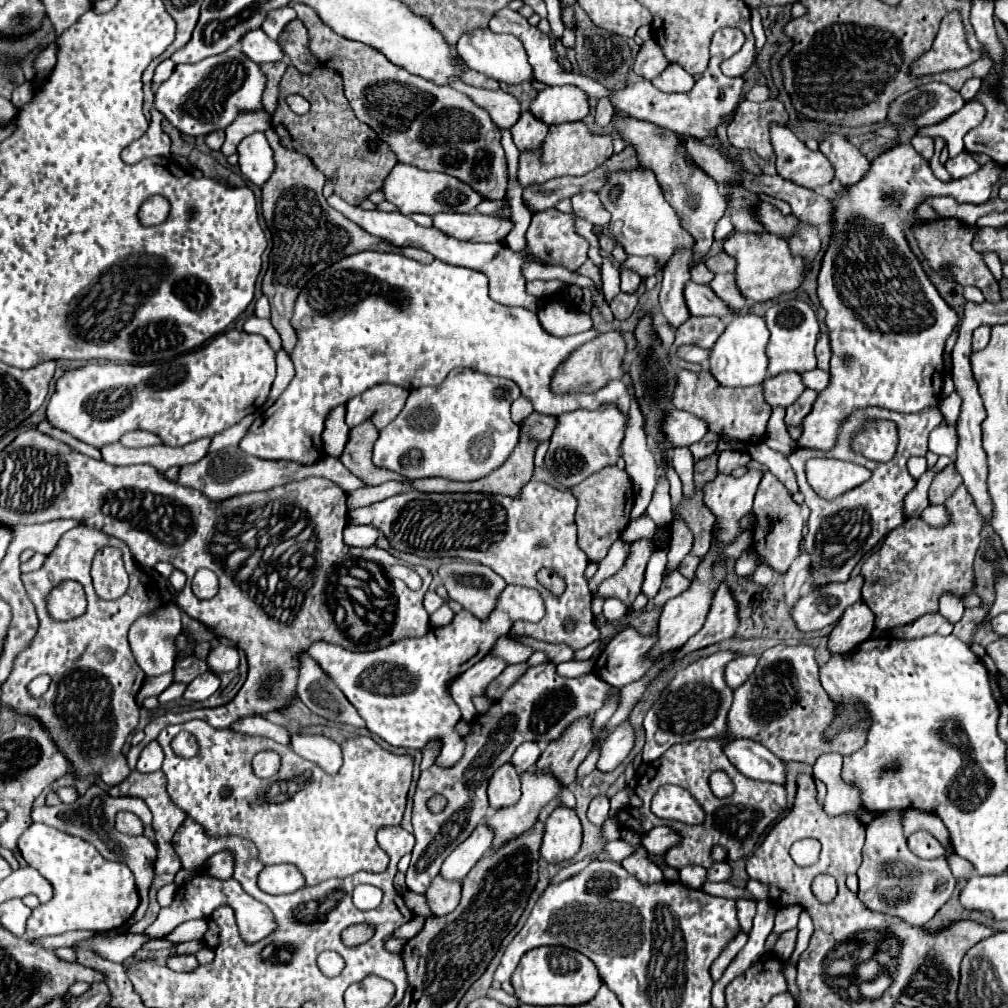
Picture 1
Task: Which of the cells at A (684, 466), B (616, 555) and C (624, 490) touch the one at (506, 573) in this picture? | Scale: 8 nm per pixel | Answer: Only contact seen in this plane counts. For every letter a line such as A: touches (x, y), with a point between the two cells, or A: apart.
A: apart
B: touches (588, 586)
C: touches (576, 526)

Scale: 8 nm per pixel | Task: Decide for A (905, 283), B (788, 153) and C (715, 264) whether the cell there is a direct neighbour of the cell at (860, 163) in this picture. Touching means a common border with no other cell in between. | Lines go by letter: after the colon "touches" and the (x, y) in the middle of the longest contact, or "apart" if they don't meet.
A: touches (861, 177)
B: touches (828, 161)
C: apart

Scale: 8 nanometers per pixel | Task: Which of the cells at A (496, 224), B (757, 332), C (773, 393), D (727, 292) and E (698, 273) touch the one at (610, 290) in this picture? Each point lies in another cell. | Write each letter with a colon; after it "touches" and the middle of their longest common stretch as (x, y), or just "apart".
A: apart
B: apart
C: apart
D: apart
E: apart

